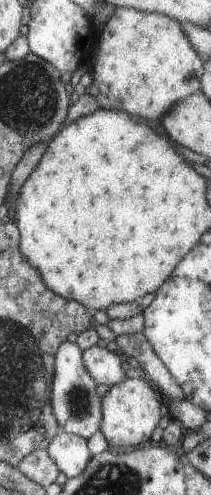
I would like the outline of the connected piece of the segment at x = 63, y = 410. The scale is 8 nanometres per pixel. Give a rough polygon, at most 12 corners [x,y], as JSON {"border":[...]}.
{"border":[[75,342],[56,349],[51,388],[59,429],[86,440],[103,409]]}

